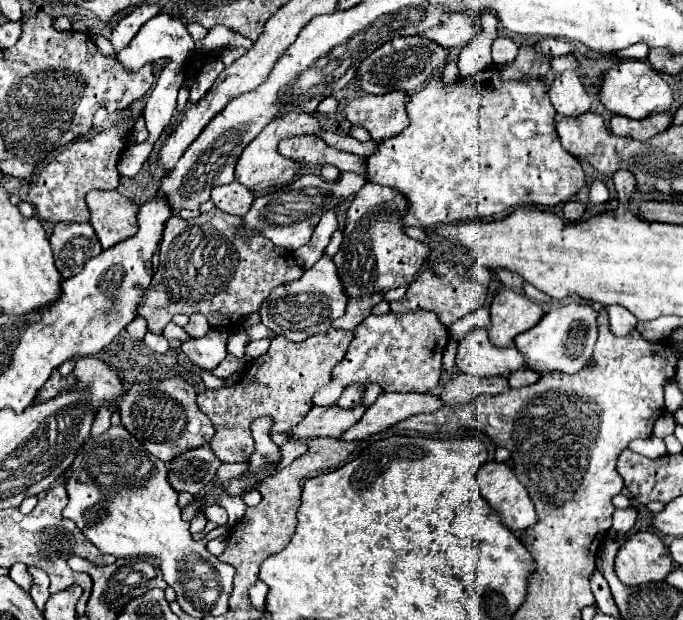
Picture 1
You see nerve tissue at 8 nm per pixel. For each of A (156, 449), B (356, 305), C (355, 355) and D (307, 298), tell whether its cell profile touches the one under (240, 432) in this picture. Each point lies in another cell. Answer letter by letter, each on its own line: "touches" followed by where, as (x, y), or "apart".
A: touches (207, 417)
B: touches (342, 329)
C: touches (332, 369)
D: touches (304, 339)

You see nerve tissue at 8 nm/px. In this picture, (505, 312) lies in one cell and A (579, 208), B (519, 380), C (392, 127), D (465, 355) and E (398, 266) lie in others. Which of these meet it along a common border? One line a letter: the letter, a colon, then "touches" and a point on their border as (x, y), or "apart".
A: apart
B: apart
C: apart
D: touches (493, 342)
E: apart

